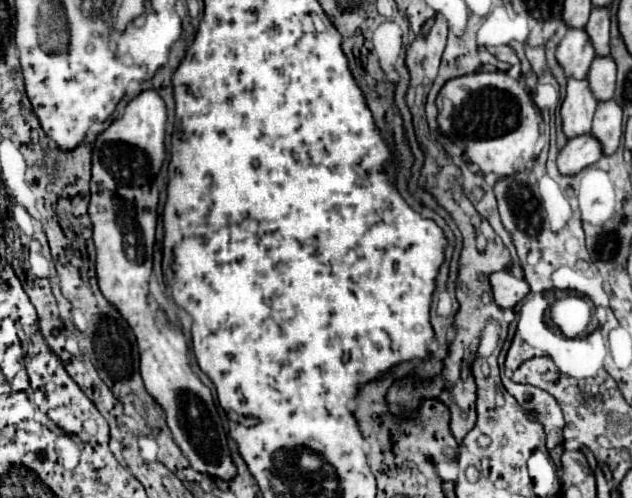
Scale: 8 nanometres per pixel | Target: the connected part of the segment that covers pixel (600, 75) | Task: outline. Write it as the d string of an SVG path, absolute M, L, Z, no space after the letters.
M596 57L588 71L590 89L598 101L606 101L614 95L616 89L616 63L612 57Z

